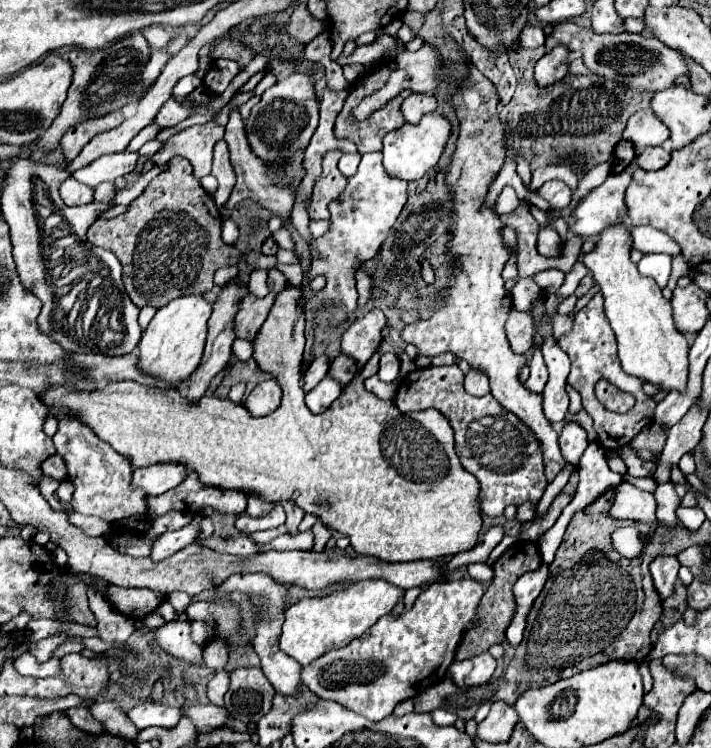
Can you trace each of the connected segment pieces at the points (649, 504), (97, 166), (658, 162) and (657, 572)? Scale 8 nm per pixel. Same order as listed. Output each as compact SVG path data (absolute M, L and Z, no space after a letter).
M623 482L616 487L616 495L610 507L610 517L618 520L646 521L656 525L656 499L652 493L640 491L634 485Z
M126 149L120 153L98 157L88 167L72 173L72 177L88 187L96 187L102 181L114 181L118 177L124 177L124 175L136 171L136 169L138 169L138 153Z
M648 147L644 153L636 157L636 163L642 169L658 169L658 167L668 165L668 159L670 159L670 151L662 147Z
M658 555L650 563L650 573L652 573L652 579L654 579L656 591L662 595L662 599L672 595L674 581L678 577L678 569L680 569L678 559L676 557L668 557L668 555Z

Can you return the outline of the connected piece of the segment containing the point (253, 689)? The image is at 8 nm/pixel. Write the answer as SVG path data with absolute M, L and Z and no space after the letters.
M238 667L230 673L230 687L224 695L224 703L234 719L250 723L260 721L260 717L270 711L274 693L276 691L264 677L262 669Z

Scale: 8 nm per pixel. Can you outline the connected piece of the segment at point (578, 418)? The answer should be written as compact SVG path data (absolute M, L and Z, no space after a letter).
M581 410L579 413L575 414L575 416L571 413L568 413L565 417L565 422L568 423L572 421L577 422L585 429L588 434L589 443L598 441L598 434L594 429L593 420L585 410Z

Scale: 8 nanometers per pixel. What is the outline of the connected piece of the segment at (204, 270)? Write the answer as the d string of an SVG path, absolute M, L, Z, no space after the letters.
M174 157L170 159L170 163L172 165L168 167L168 171L152 179L146 191L128 205L128 211L124 215L118 215L114 219L98 219L88 229L88 241L92 245L112 251L122 263L122 279L126 285L126 293L136 307L152 305L160 309L176 297L202 295L212 289L216 269L224 265L236 265L240 259L238 249L222 243L220 209L216 207L214 199L202 189L200 181L194 179L190 161L184 157Z

